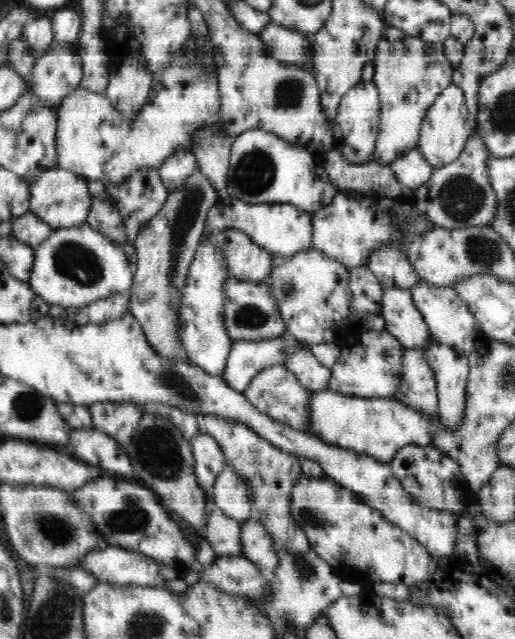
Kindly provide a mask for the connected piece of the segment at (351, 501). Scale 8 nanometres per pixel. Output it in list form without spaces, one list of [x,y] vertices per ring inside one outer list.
[[[301,475],[293,489],[293,517],[308,537],[312,549],[330,564],[333,573],[344,582],[363,583],[367,587],[376,582],[403,582],[403,584],[413,586],[427,582],[438,570],[437,558],[407,531],[395,527],[382,515],[381,511],[370,508],[359,496],[347,491],[345,487],[338,486],[326,476],[320,479],[309,479]]]

